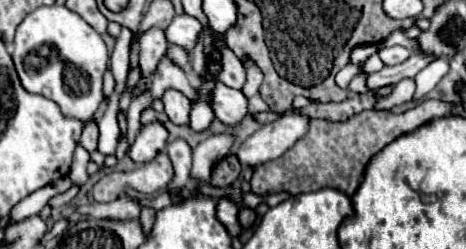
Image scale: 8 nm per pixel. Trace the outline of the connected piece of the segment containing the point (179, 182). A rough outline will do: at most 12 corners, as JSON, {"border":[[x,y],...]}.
{"border":[[185,140],[167,144],[175,168],[169,188],[187,186],[191,170],[191,146]]}

